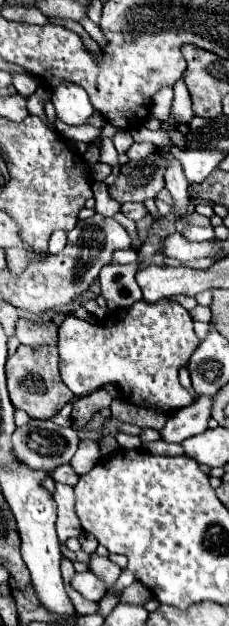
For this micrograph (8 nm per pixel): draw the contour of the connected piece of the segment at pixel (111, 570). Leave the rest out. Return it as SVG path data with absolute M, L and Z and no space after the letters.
M96 554L90 556L90 570L106 584L108 594L112 592L118 576L120 576L120 572L122 572L114 562L110 562L108 558L100 558L100 556L96 556Z

